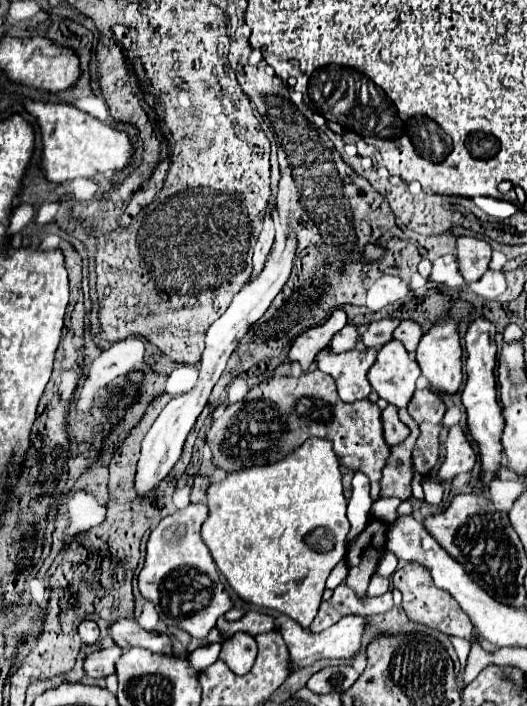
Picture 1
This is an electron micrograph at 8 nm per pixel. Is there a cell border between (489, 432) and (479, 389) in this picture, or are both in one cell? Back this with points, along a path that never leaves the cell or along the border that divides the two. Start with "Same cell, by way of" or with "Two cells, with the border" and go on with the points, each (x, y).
Same cell, by way of (486, 411)

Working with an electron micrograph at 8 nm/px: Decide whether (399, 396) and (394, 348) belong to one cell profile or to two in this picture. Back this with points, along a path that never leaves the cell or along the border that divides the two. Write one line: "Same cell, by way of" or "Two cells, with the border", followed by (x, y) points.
Same cell, by way of (399, 383), (402, 364)

